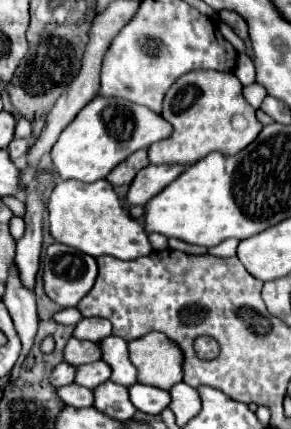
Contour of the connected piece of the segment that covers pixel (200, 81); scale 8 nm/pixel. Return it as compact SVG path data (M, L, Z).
M193 70L181 76L163 98L163 118L173 126L169 138L149 146L151 164L193 164L209 152L233 154L251 144L263 124L255 118L255 108L245 100L243 86L233 72Z

